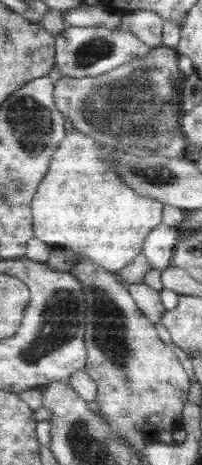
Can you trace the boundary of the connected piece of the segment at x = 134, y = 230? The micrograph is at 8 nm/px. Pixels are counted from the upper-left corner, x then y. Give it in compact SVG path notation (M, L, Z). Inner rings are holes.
M76 127L67 132L51 157L48 171L39 183L30 207L33 212L35 236L53 242L52 248L69 248L69 251L88 257L109 272L116 273L142 253L147 234L162 223L162 202L139 196L114 170L117 150L83 134Z

